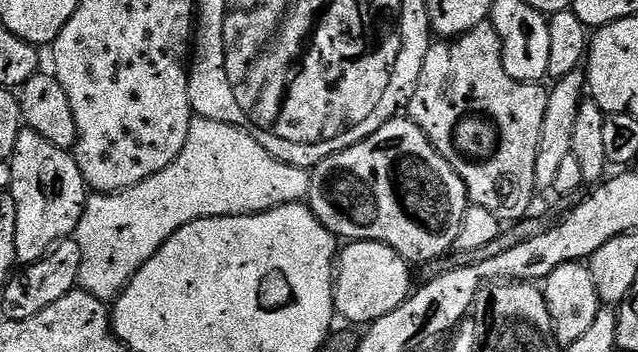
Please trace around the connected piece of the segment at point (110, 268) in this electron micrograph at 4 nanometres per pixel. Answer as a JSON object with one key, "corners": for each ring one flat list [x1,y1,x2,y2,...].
{"corners":[[194,118,189,121,187,142,175,162,171,162,171,166,139,182,134,188,122,192,93,194,86,199,83,218,79,218,75,233,79,254,83,254,77,279,80,291,106,302,116,301,131,278,135,278,135,274,143,270,143,266,151,262,151,258,155,258,157,251,169,241,171,234,175,234,183,226,212,216,250,216,284,204,300,204,308,197,310,186,310,169,279,162,279,158,263,150,257,136,246,129]]}

